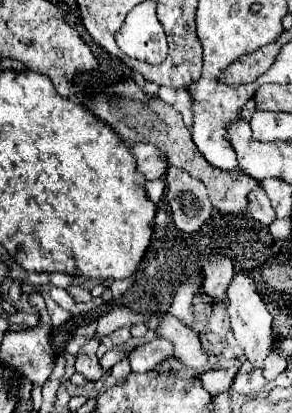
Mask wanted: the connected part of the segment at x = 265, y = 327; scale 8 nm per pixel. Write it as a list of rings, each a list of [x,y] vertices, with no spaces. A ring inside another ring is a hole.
[[[237,271],[231,285],[229,285],[229,303],[227,303],[227,311],[231,317],[231,327],[235,333],[235,339],[241,341],[247,359],[251,361],[253,369],[263,369],[263,361],[265,357],[271,353],[273,349],[273,339],[271,339],[271,313],[267,311],[261,295],[257,293],[255,287],[255,279],[247,273]]]

